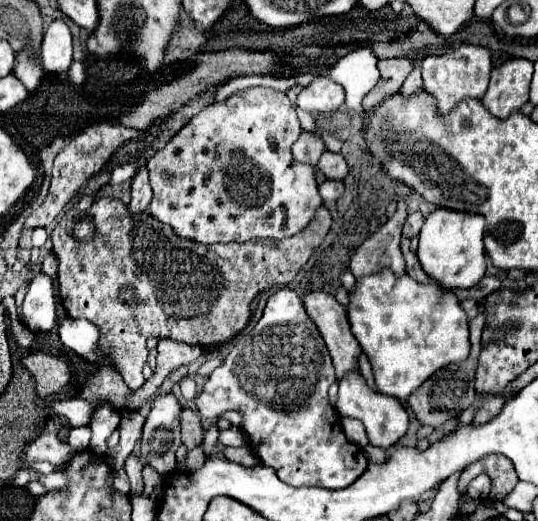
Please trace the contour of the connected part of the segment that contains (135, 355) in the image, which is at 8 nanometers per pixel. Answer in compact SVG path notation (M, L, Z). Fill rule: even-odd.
M98 198L84 212L70 208L52 230L52 250L60 260L60 302L66 308L68 316L86 318L100 328L102 342L114 350L116 370L130 390L138 390L144 384L142 366L148 358L146 340L150 336L174 338L178 342L194 346L212 346L232 340L248 324L248 310L254 296L272 287L283 287L292 282L310 254L328 234L330 222L330 212L322 206L316 218L310 220L310 226L298 232L298 236L284 240L250 240L246 244L232 242L228 246L204 246L190 240L174 238L170 226L154 220L150 214L132 216L128 208L116 198ZM84 218L94 224L94 236L88 240L78 240L74 238L72 230L78 220ZM112 218L120 218L120 226L114 226Z

